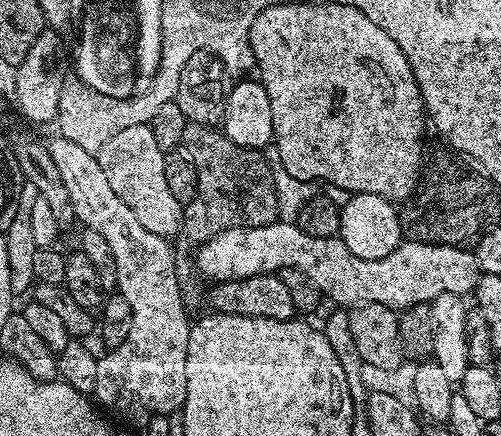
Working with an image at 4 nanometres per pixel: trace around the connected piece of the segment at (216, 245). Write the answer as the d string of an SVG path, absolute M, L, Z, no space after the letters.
M280 220L266 226L226 226L218 230L197 250L195 270L198 275L203 274L214 283L227 280L239 280L256 274L277 274L283 268L299 268L315 284L326 299L337 302L338 307L352 308L361 306L365 302L371 304L387 304L387 308L396 310L410 310L413 306L432 304L439 296L444 294L460 294L462 296L476 291L479 271L477 269L477 256L472 249L464 246L448 246L447 244L431 244L430 242L402 241L389 256L383 260L359 260L347 244L341 242L340 237L324 238L311 236L300 230L292 222Z

